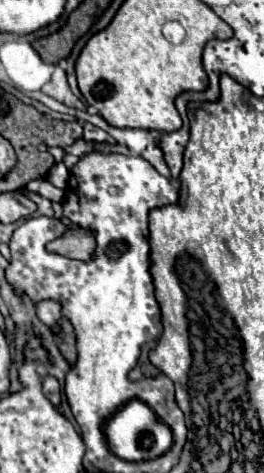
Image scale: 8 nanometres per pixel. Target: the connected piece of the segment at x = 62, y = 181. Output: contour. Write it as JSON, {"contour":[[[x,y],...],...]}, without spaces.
{"contour":[[[58,162],[58,164],[54,164],[52,168],[50,168],[50,174],[48,174],[48,182],[50,184],[54,184],[56,188],[66,188],[66,184],[68,184],[68,176],[70,176],[70,172],[68,172],[68,168],[62,164],[62,162]]]}

